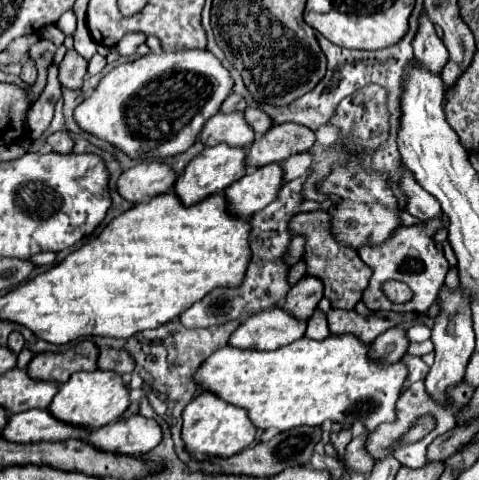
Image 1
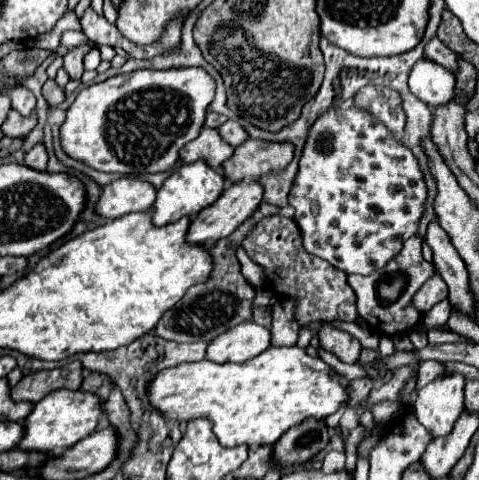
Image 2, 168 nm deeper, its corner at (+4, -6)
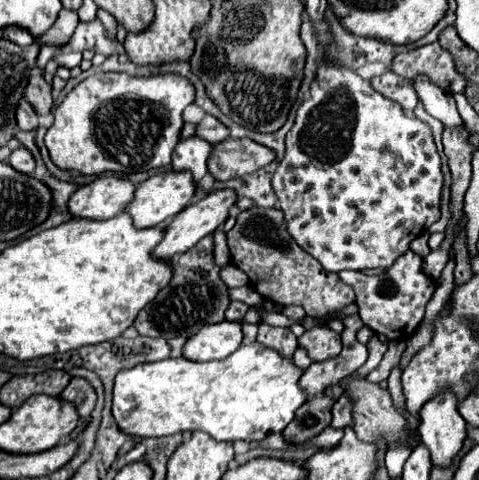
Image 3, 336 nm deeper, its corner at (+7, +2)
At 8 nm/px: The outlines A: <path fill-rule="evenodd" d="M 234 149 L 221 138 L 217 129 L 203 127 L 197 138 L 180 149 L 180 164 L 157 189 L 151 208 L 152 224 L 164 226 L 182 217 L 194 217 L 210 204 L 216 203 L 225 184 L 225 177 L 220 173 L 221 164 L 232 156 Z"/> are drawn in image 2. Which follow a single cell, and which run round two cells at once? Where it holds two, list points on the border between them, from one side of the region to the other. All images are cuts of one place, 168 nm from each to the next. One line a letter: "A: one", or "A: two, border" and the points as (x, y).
A: two, border (180, 163), (190, 163), (202, 159), (219, 171)

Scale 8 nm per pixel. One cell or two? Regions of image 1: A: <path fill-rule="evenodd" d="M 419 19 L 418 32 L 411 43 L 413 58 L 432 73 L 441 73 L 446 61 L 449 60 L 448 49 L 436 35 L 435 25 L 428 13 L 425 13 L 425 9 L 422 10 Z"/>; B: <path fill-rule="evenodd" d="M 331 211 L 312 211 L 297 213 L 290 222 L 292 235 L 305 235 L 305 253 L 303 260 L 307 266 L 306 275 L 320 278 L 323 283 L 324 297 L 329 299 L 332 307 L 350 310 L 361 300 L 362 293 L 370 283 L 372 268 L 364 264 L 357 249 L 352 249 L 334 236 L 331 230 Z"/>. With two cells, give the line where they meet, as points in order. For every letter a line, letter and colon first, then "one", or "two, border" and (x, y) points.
A: one
B: one

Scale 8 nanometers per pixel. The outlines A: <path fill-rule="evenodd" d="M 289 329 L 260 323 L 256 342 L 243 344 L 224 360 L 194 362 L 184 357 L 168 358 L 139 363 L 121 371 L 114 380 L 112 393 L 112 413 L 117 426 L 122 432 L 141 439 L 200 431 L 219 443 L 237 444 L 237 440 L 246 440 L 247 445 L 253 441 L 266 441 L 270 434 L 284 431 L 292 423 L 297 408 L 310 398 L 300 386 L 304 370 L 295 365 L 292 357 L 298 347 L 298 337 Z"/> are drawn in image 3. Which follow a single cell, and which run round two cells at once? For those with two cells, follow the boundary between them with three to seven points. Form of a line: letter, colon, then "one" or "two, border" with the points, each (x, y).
A: two, border (256, 341), (274, 348), (291, 356)

